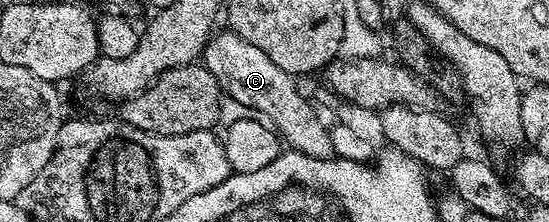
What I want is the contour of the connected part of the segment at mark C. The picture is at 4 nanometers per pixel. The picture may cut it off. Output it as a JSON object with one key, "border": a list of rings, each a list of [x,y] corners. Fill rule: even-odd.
{"border":[[[223,29],[207,43],[200,59],[203,66],[216,77],[223,94],[262,116],[291,150],[321,159],[333,156],[334,146],[327,124],[324,125],[315,109],[300,93],[297,78],[284,72],[280,65],[273,64],[268,53],[256,49],[256,45],[244,41],[244,37],[240,37],[235,31]]]}

